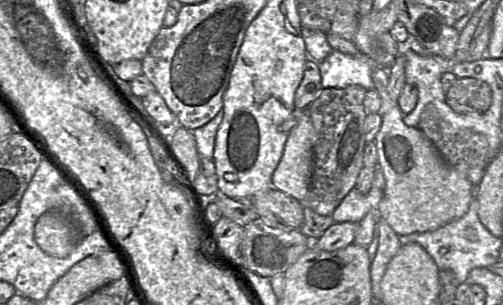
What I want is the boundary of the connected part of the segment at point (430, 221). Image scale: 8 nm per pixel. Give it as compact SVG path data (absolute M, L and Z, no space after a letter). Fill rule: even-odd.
M377 67L372 73L374 90L381 98L381 128L375 137L378 168L386 181L378 206L379 220L385 221L398 235L434 231L461 218L468 211L476 188L450 167L433 143L417 127L403 123L403 113L388 93L388 71Z

